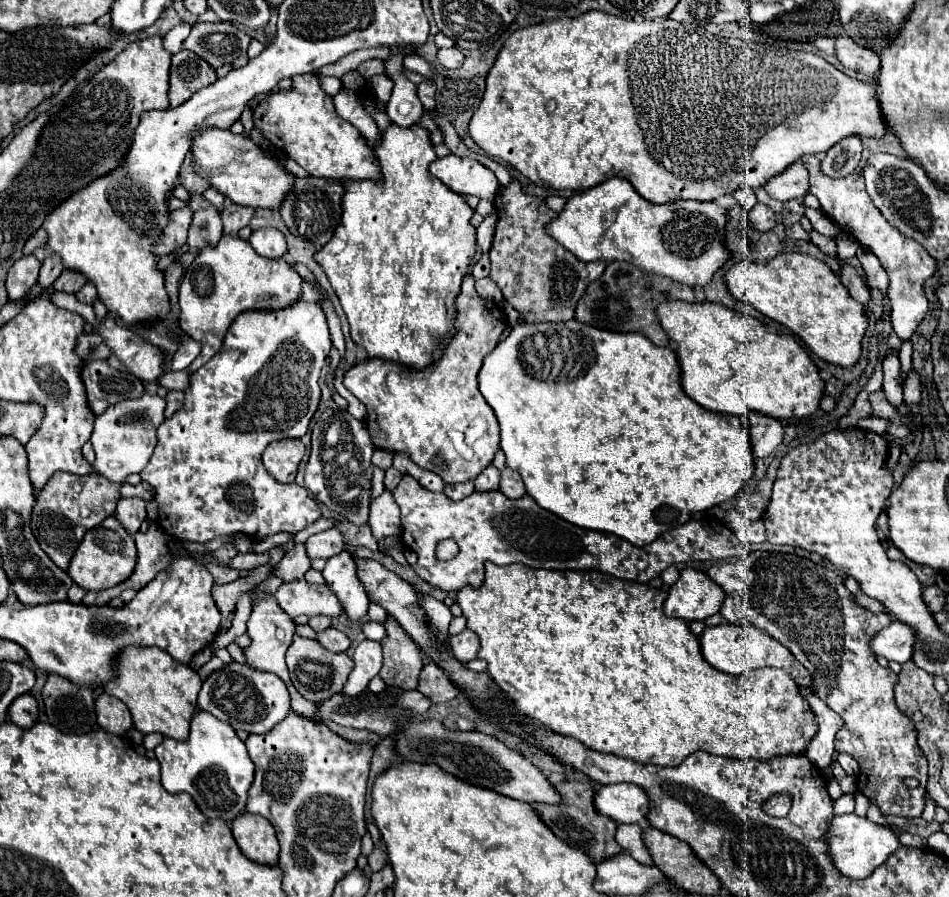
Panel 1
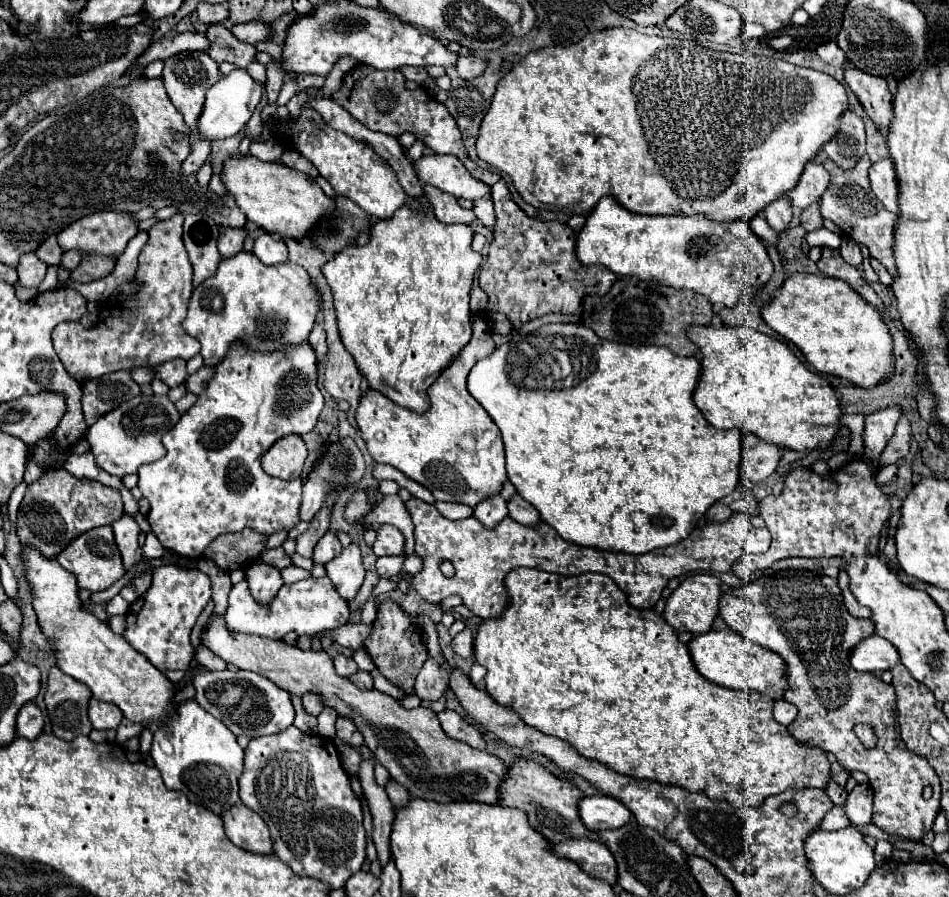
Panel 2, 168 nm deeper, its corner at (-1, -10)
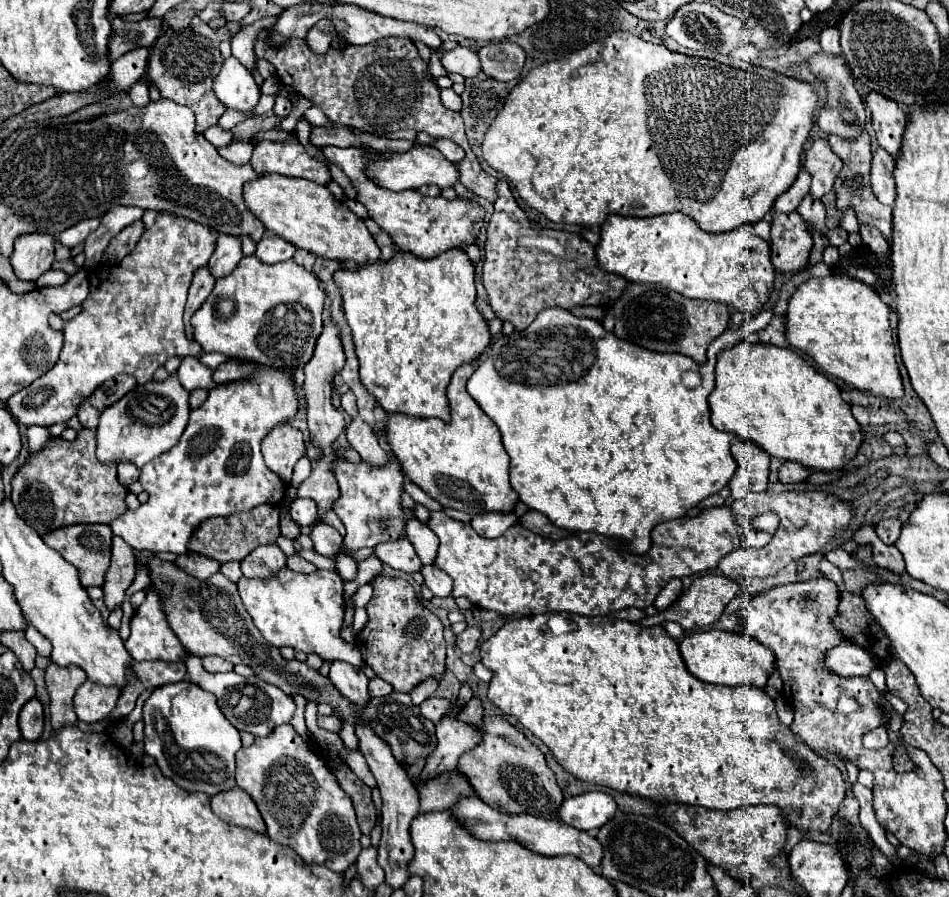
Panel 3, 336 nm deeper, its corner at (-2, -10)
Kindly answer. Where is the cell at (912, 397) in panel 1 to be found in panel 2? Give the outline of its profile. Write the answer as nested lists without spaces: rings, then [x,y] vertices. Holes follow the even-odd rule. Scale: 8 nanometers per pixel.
[[[901,417],[895,429],[895,435],[891,437],[891,441],[887,443],[887,447],[881,453],[881,467],[885,465],[893,465],[899,459],[903,459],[909,453],[909,441],[911,441],[911,427],[907,417]]]

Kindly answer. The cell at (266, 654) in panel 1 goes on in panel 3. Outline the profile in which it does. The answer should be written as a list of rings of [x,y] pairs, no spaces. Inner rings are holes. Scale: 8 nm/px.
[[[264,545],[254,549],[242,561],[242,573],[250,579],[264,579],[274,577],[286,565],[286,555],[280,551],[278,545]]]

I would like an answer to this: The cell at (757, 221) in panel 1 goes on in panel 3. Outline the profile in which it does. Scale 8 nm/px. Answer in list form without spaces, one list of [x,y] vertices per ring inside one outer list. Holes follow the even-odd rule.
[[[802,169],[796,183],[776,199],[772,211],[774,213],[794,213],[800,201],[808,195],[808,191],[810,191],[810,175]]]

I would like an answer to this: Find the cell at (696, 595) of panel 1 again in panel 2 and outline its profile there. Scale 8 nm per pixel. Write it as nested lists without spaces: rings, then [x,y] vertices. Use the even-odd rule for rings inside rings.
[[[695,573],[691,577],[687,577],[667,599],[665,609],[663,609],[663,619],[677,631],[689,631],[691,635],[701,635],[705,631],[711,629],[713,619],[719,613],[719,599],[723,595],[721,589],[721,581],[715,575],[709,573]]]

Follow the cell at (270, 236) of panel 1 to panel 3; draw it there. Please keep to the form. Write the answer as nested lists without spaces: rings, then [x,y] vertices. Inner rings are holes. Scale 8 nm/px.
[[[266,235],[256,245],[256,257],[264,263],[288,261],[288,259],[292,259],[294,251],[296,249],[288,241],[284,241],[282,237],[276,237],[276,235]]]

